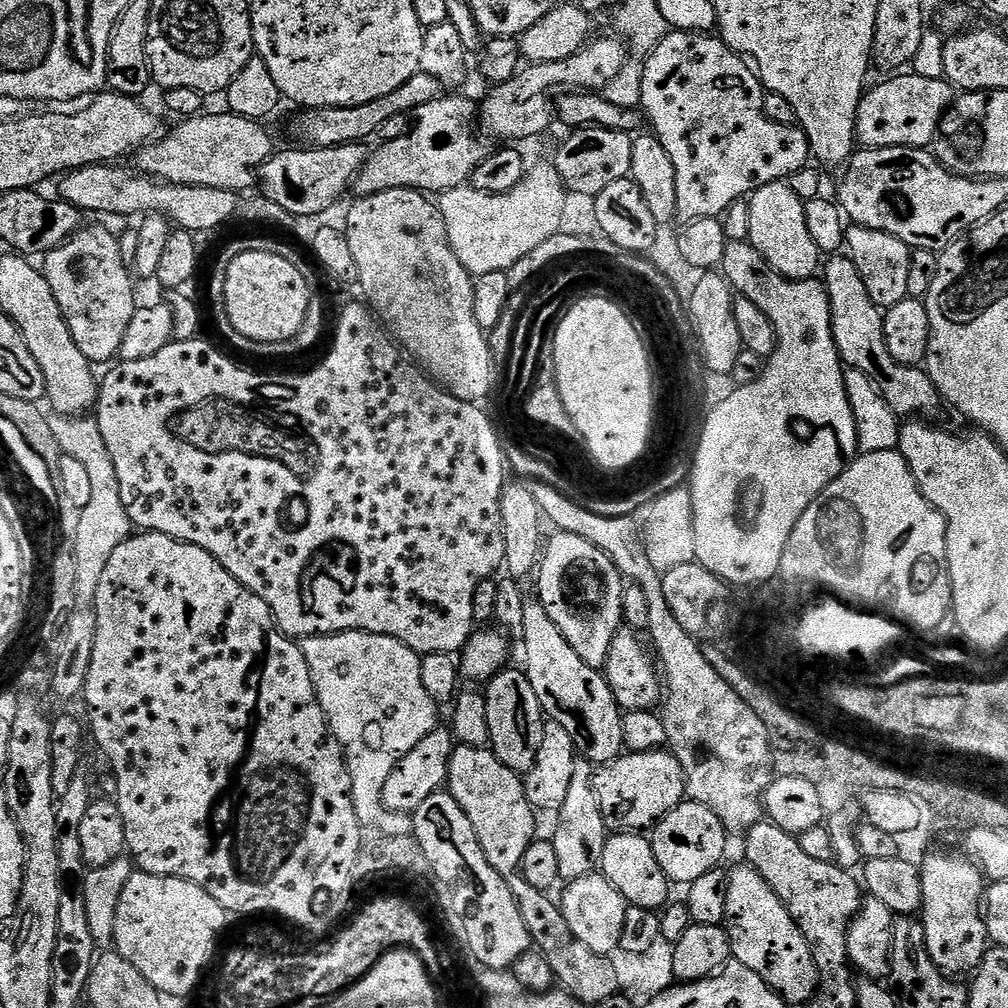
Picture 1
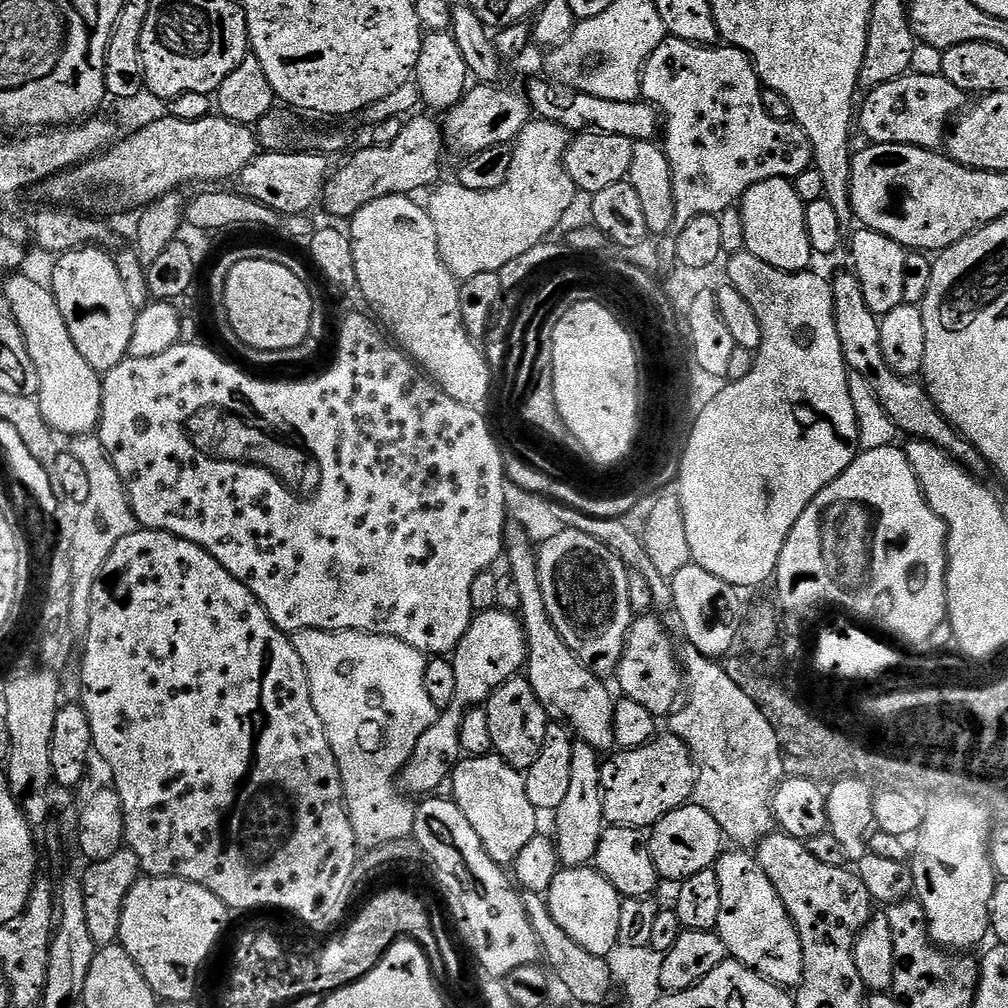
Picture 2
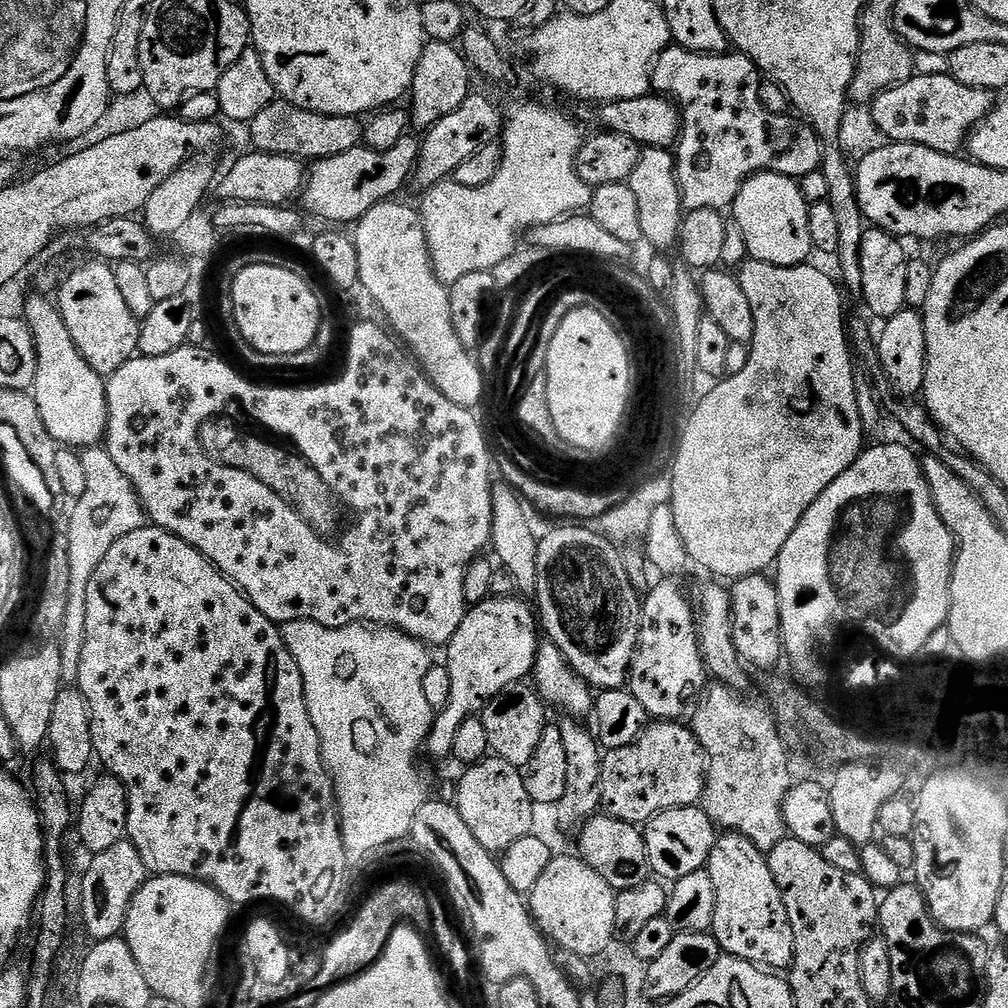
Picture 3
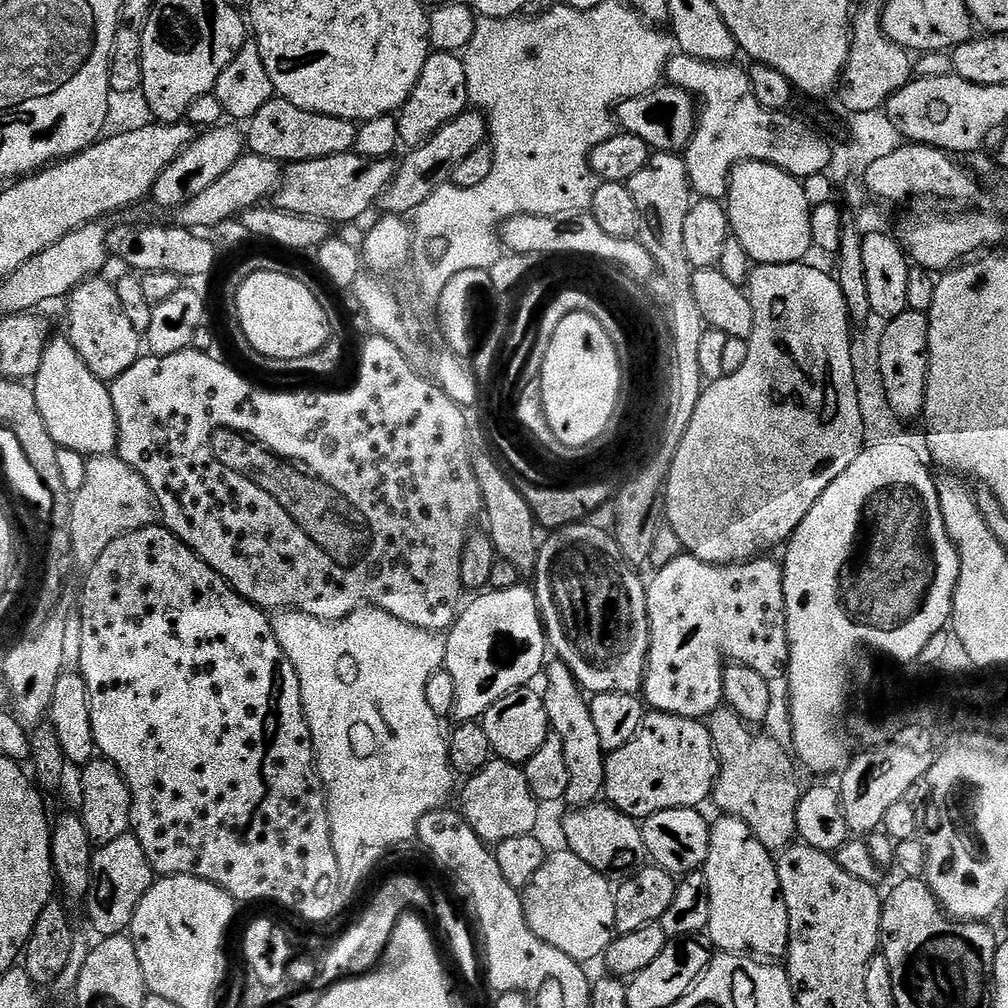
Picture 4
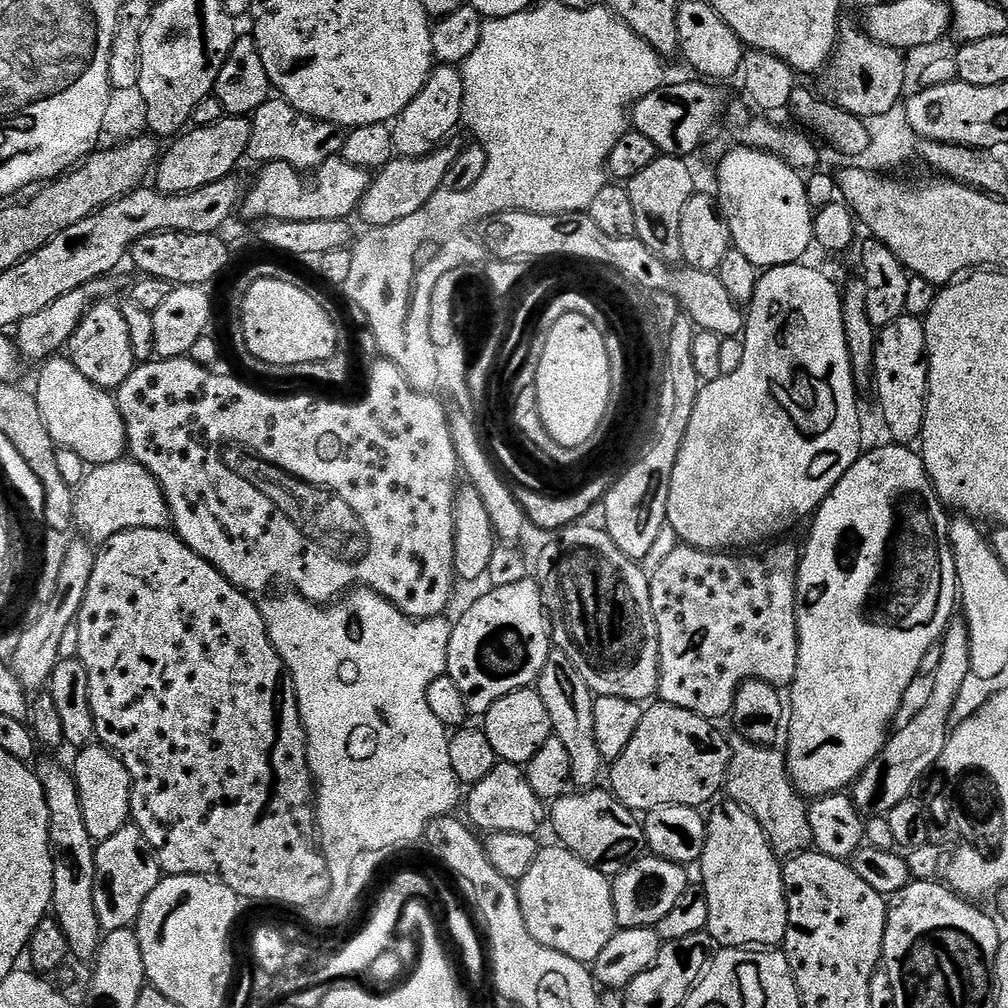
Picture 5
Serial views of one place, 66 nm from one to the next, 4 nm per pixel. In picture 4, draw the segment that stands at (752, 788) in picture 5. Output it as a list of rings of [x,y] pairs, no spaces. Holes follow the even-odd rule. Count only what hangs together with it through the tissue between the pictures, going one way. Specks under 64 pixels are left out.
[[[728,706],[713,712],[707,726],[720,760],[711,803],[716,803],[723,815],[736,816],[746,822],[754,838],[758,838],[768,852],[779,854],[792,847],[798,836],[798,802],[802,787],[796,781],[798,768],[789,749],[785,745],[784,749],[774,737],[763,736]]]

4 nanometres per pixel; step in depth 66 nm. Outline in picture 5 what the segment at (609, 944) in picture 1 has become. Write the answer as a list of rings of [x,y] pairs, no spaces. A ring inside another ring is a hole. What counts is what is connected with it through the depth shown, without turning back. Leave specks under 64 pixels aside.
[[[541,847],[536,853],[530,870],[518,881],[516,893],[522,906],[526,930],[542,946],[566,954],[589,966],[595,965],[598,954],[606,942],[618,931],[614,914],[612,882],[595,864],[588,864],[566,847]]]

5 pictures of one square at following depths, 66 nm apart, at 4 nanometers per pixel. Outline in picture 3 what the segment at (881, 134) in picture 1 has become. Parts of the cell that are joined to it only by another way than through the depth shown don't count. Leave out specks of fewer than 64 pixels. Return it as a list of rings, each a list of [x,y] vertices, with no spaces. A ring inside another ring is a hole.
[[[913,75],[912,79],[887,88],[870,105],[874,122],[884,137],[898,144],[921,144],[930,150],[959,153],[973,128],[994,107],[993,93],[962,86],[953,76]]]

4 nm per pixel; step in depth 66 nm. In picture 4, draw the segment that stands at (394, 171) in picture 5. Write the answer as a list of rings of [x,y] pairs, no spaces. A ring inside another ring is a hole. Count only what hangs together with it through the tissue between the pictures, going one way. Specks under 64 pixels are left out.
[[[466,110],[458,118],[446,122],[446,126],[442,126],[442,130],[438,130],[438,134],[434,134],[432,140],[426,141],[420,148],[411,149],[407,153],[408,157],[404,161],[402,159],[399,161],[395,178],[392,179],[385,192],[380,195],[379,207],[384,207],[383,211],[389,216],[404,218],[409,214],[415,214],[418,206],[422,206],[422,202],[426,202],[426,198],[430,198],[430,194],[434,194],[434,190],[438,190],[442,185],[451,181],[454,166],[458,166],[458,162],[464,161],[474,150],[485,147],[487,140],[488,121],[475,110]]]

